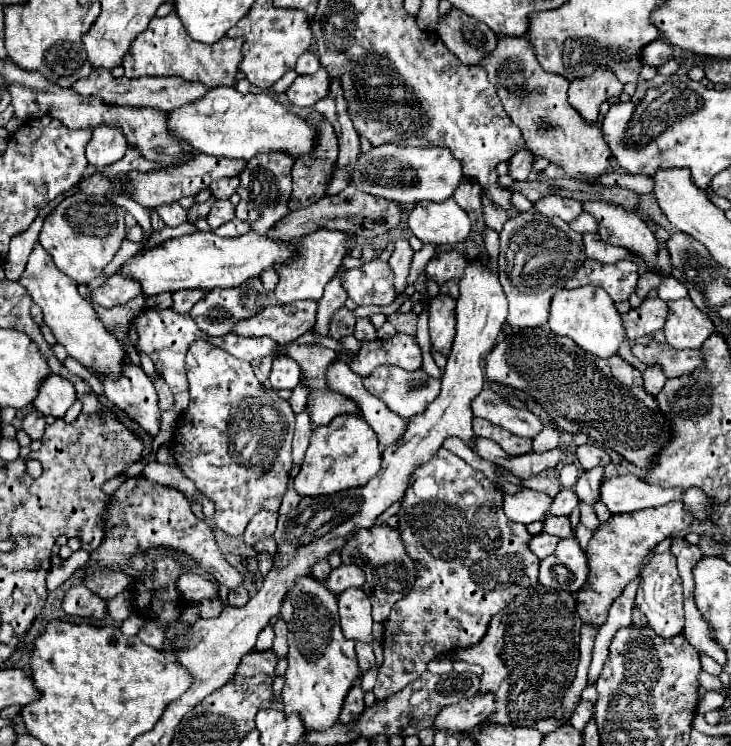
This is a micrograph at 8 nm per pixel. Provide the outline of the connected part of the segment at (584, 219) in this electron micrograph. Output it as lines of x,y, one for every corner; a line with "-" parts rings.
583,212
577,220
571,222
571,228
573,228
575,232
579,232
579,234
585,234
585,232
597,232
597,222
595,222
595,218
593,218
591,214

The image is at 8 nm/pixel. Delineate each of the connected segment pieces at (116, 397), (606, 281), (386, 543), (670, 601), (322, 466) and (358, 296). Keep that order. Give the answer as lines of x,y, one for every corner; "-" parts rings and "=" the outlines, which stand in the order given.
125,364
123,376
117,382
103,380
105,396
121,408
133,422
137,422
151,438
161,430
161,408
157,406
157,390
143,368
=
585,260
581,270
567,280
565,288
579,288
585,284
593,284
603,288
613,302
625,302
631,294
635,294
635,286
639,280
639,266
629,260
621,260
617,264
599,264
595,260
=
381,524
371,530
359,530
359,534
355,534
343,546
341,560
343,560
343,564
359,566
365,572
367,580
363,584
363,590
373,604
373,620
375,622
387,620
395,602
399,602
403,596
407,596
413,590
413,582
415,582
415,574
417,574
415,562
405,552
405,546
403,546
403,540
399,540
397,528
=
671,552
655,554
651,562
641,570
641,584
635,597
635,607
639,608
647,620
649,626
661,636
661,638
673,638
683,632
683,586
677,574
675,556
=
339,416
331,424
315,428
301,470
293,480
299,496
327,496
347,488
365,486
381,468
381,452
375,432
361,416
=
375,258
365,262
361,268
347,270
343,286
357,306
389,306
397,300
393,276
395,274
389,268
389,262

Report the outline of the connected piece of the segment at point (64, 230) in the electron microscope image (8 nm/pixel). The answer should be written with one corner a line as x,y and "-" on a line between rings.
71,194
61,200
43,220
39,244
51,254
55,266
77,284
89,284
101,276
103,268
115,258
125,238
125,210
103,196

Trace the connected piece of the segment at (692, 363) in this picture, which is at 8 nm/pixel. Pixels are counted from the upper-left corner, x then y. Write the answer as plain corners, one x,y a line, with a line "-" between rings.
651,342
649,346
635,344
633,354
641,360
643,366
659,364
667,378
691,374
697,368
703,368
703,354
701,350
673,350
671,346
661,346
657,342

